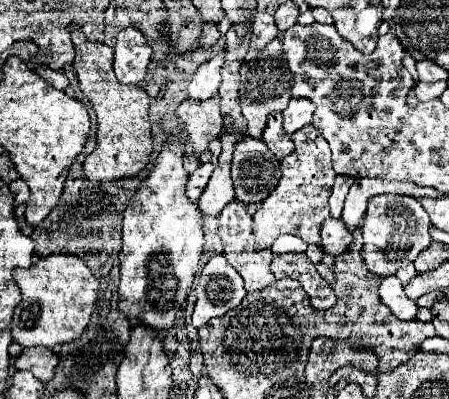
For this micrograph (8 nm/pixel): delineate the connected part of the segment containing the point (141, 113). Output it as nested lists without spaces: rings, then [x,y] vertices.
[[[71,31],[75,45],[73,67],[77,71],[79,87],[91,101],[99,127],[97,149],[85,157],[83,171],[91,181],[115,181],[139,175],[151,157],[151,127],[147,119],[149,95],[137,85],[123,85],[113,73],[113,49],[105,43],[91,43],[83,33]]]

